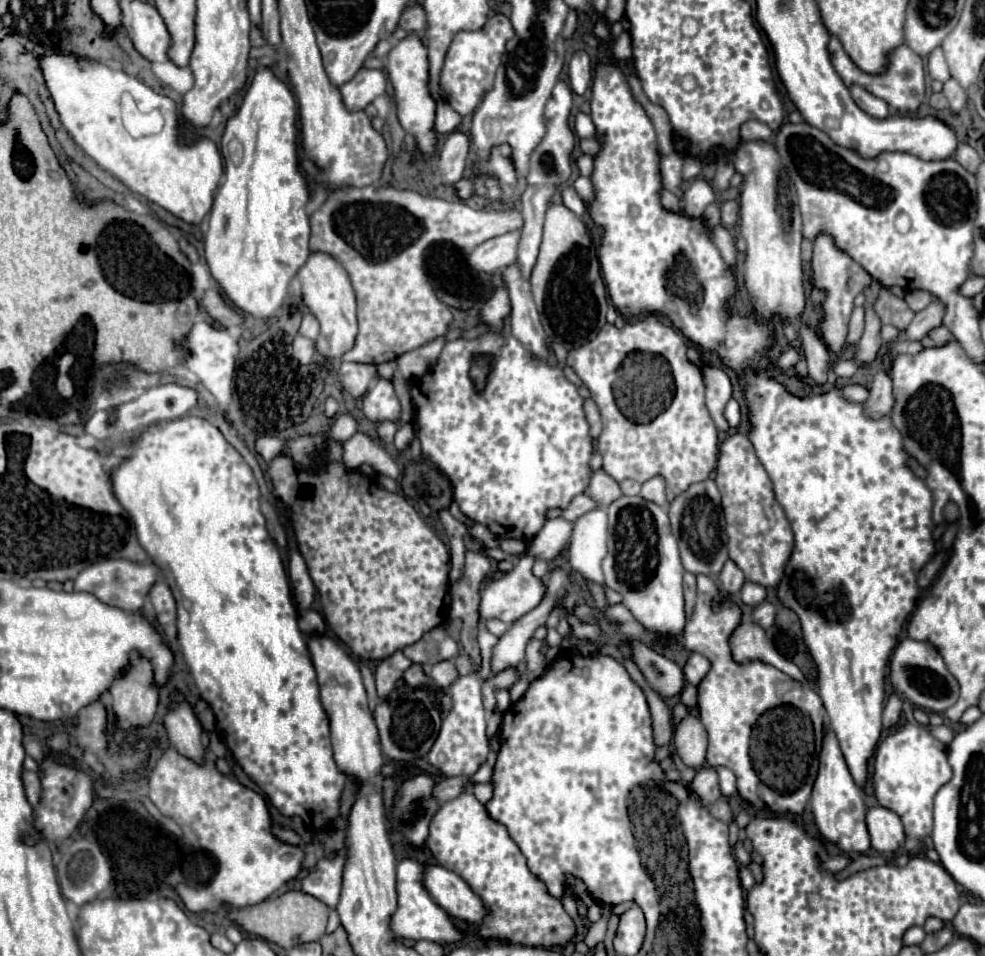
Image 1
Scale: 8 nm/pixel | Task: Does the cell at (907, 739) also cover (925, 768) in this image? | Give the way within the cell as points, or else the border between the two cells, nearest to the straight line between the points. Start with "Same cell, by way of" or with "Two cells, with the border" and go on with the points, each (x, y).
Same cell, by way of (922, 751)

